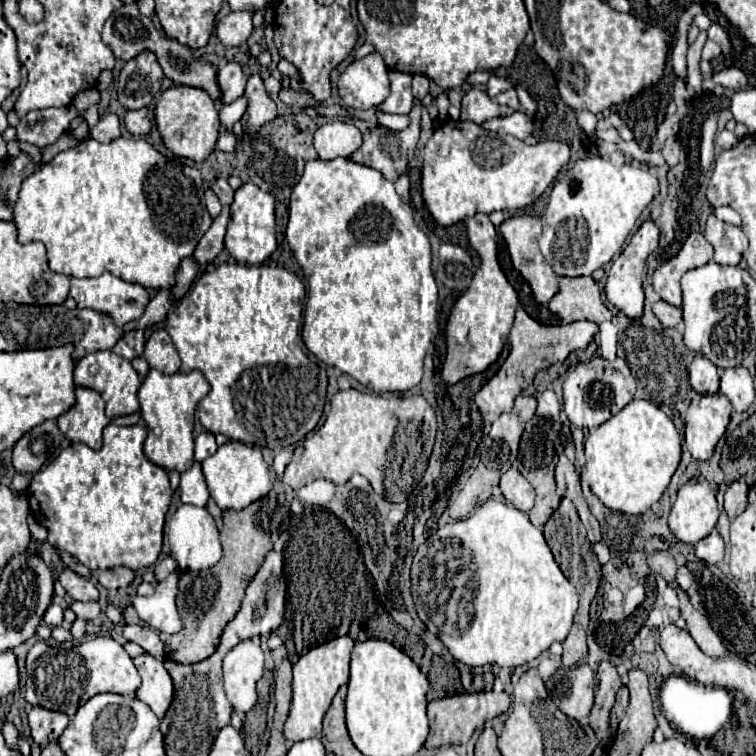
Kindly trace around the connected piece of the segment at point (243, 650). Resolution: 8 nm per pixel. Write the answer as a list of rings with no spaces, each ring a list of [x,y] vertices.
[[[254,639],[238,643],[224,657],[224,691],[234,711],[248,713],[256,705],[256,681],[264,673],[264,653]]]

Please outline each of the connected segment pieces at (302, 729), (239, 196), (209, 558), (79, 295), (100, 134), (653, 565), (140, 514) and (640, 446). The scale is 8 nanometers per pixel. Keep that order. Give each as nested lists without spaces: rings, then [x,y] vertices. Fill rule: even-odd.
[[[336,637],[334,641],[326,641],[326,645],[318,645],[318,649],[310,649],[294,663],[294,681],[292,681],[292,709],[288,721],[284,725],[284,737],[292,743],[304,741],[310,737],[320,737],[322,733],[322,717],[328,711],[336,691],[340,685],[348,683],[348,663],[354,641],[346,637]]]
[[[244,183],[234,193],[234,201],[230,203],[230,221],[224,237],[224,247],[238,263],[264,263],[276,249],[274,225],[274,197],[254,183]]]
[[[180,505],[170,521],[170,527],[168,527],[168,541],[170,541],[172,557],[178,561],[178,567],[182,571],[210,569],[222,559],[222,545],[220,545],[218,527],[216,527],[212,515],[204,507]]]
[[[102,273],[100,277],[86,277],[86,279],[72,277],[70,283],[72,283],[70,295],[76,299],[80,309],[90,307],[90,309],[96,309],[100,313],[108,313],[108,315],[112,315],[116,325],[126,325],[128,321],[138,319],[148,305],[148,293],[142,285],[122,281],[120,277],[114,277],[112,273]]]
[[[104,115],[98,125],[90,131],[90,137],[94,137],[100,143],[110,143],[112,139],[116,139],[120,135],[120,121],[116,115]]]
[[[654,551],[650,557],[648,557],[648,565],[654,573],[660,573],[664,579],[672,581],[676,579],[676,561],[670,553],[666,551]]]
[[[106,425],[102,449],[92,451],[84,443],[74,443],[64,449],[52,463],[42,467],[28,487],[28,503],[36,521],[48,529],[48,541],[74,557],[78,557],[90,569],[108,567],[150,567],[156,563],[162,549],[162,527],[164,515],[170,505],[170,483],[168,473],[150,463],[142,453],[142,443],[146,439],[146,429],[138,425],[118,427]]]
[[[630,401],[606,425],[586,437],[584,481],[612,511],[640,515],[650,509],[668,487],[680,463],[680,435],[672,419],[650,401]]]

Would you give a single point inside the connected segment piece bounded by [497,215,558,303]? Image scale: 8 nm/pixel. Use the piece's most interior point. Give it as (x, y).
(521, 233)

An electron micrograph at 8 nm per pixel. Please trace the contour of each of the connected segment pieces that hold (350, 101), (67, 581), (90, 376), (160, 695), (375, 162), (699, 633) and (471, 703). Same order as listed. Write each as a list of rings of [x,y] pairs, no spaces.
[[[370,53],[346,67],[338,81],[340,97],[346,107],[370,109],[378,107],[390,95],[388,67],[378,53]]]
[[[62,567],[62,569],[58,571],[58,581],[62,583],[62,587],[66,589],[66,593],[68,593],[72,599],[98,601],[98,597],[100,597],[98,587],[96,587],[90,579],[84,579],[82,575],[74,573],[74,571],[68,569],[68,567]]]
[[[112,351],[88,353],[86,357],[82,357],[74,369],[74,383],[80,387],[90,387],[102,395],[102,399],[106,401],[106,417],[108,419],[114,419],[120,415],[130,415],[140,409],[136,393],[142,385],[142,379],[136,373],[136,369],[130,365],[130,361],[126,361],[124,357],[118,357]]]
[[[148,653],[134,659],[134,665],[142,677],[142,685],[136,691],[136,697],[144,701],[160,719],[168,711],[174,695],[172,677],[164,667],[162,659],[150,657]]]
[[[414,105],[410,111],[410,125],[404,131],[392,131],[386,127],[370,127],[364,133],[364,143],[356,149],[350,159],[354,163],[378,169],[386,179],[396,181],[407,171],[408,149],[404,141],[414,141],[416,147],[420,137],[420,107]]]
[[[674,583],[676,587],[676,593],[678,593],[678,599],[680,599],[680,613],[682,617],[686,619],[686,629],[688,633],[692,635],[692,639],[696,641],[696,645],[706,653],[706,655],[712,655],[712,657],[724,657],[726,655],[726,647],[722,645],[722,639],[714,633],[712,625],[708,623],[708,619],[698,613],[694,609],[694,605],[690,603],[688,595]]]
[[[524,664],[515,668],[502,668],[495,678],[492,691],[480,693],[460,693],[450,695],[444,699],[436,699],[428,703],[428,719],[430,719],[430,735],[424,743],[426,749],[452,745],[452,743],[466,743],[478,727],[484,727],[486,721],[506,712],[511,706],[509,691],[512,691],[519,678],[530,666]]]

